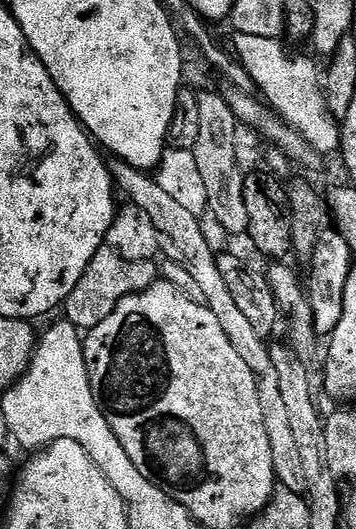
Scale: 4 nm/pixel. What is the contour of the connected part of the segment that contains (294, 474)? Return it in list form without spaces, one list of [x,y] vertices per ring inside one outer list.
[[[118,159],[112,160],[109,165],[111,180],[117,186],[120,194],[127,196],[126,200],[135,205],[157,227],[159,232],[159,251],[165,258],[168,257],[179,269],[187,272],[187,277],[199,288],[198,296],[213,315],[217,315],[217,323],[221,323],[221,331],[233,343],[233,351],[241,355],[241,360],[249,371],[253,371],[253,379],[257,383],[257,395],[261,399],[261,415],[265,423],[265,431],[269,431],[269,451],[273,451],[273,471],[276,482],[291,493],[306,494],[307,483],[304,474],[304,465],[301,464],[300,452],[297,451],[293,430],[289,427],[288,410],[285,407],[285,395],[281,395],[281,379],[279,369],[273,363],[268,342],[249,323],[249,319],[237,307],[233,295],[229,295],[229,287],[225,284],[225,277],[221,275],[217,264],[216,250],[211,250],[211,241],[203,230],[203,221],[193,215],[193,211],[181,207],[170,195],[166,194],[154,176],[142,169],[134,169],[129,163]]]

